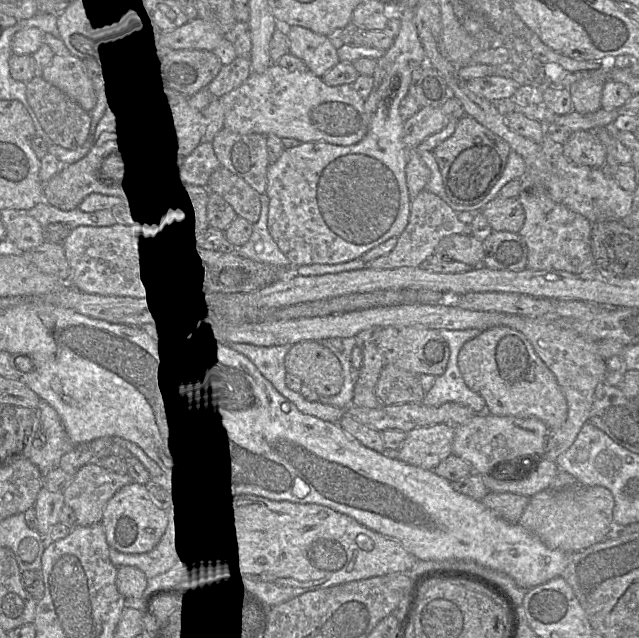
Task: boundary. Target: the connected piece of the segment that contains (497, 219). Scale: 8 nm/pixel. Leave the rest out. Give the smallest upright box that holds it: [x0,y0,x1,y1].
[481,196,525,233]

